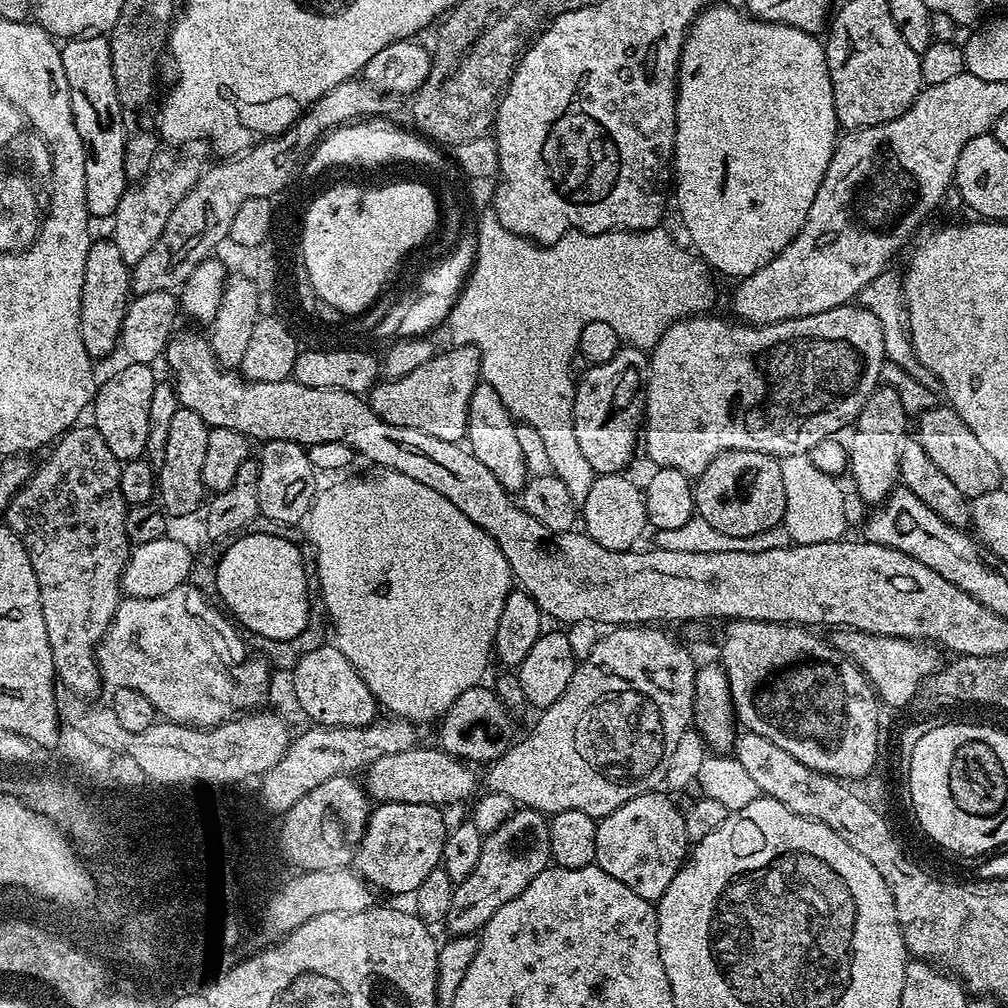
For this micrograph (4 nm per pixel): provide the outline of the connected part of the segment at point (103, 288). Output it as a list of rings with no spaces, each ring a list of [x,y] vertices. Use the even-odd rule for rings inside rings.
[[[110,238],[93,239],[86,254],[86,274],[82,278],[80,299],[80,333],[82,346],[89,356],[99,358],[110,354],[120,342],[122,318],[130,299],[130,265],[122,258],[122,250]]]

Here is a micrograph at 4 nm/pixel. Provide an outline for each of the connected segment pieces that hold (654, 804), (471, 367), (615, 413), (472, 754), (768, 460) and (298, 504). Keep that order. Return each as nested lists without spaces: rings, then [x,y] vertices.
[[[653,790],[630,798],[618,810],[599,817],[596,826],[596,867],[606,870],[610,878],[618,878],[622,886],[630,886],[638,898],[653,902],[666,894],[666,886],[674,882],[674,874],[678,874],[690,851],[684,812],[662,793]]]
[[[452,346],[449,352],[441,351],[426,366],[418,366],[406,378],[384,380],[370,392],[372,409],[394,426],[406,426],[434,434],[446,442],[460,442],[467,430],[467,408],[471,392],[481,379],[480,353],[471,346]]]
[[[621,346],[610,358],[610,362],[594,364],[585,370],[583,376],[575,381],[572,397],[574,398],[574,438],[578,438],[578,446],[586,457],[589,469],[599,475],[623,473],[632,455],[638,452],[638,433],[642,428],[644,414],[644,390],[642,374],[647,373],[649,353],[642,348]]]
[[[479,684],[463,691],[448,707],[438,724],[438,744],[441,751],[472,764],[492,763],[510,746],[510,739],[506,736],[509,713],[493,689],[484,687],[485,685]]]
[[[750,450],[718,454],[694,480],[695,515],[701,516],[719,533],[737,538],[760,534],[784,523],[786,493],[777,457]]]
[[[266,440],[258,453],[258,506],[260,516],[276,520],[279,524],[295,526],[308,515],[313,499],[318,491],[317,473],[314,471],[308,449],[295,444],[293,440]]]

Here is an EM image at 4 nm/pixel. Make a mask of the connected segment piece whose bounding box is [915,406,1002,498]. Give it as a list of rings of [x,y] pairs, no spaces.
[[[935,406],[921,412],[918,416],[920,425],[915,432],[926,454],[930,454],[934,466],[938,466],[938,470],[942,470],[942,474],[946,474],[946,478],[950,478],[950,482],[954,482],[954,486],[958,486],[958,490],[962,490],[966,497],[973,498],[999,489],[1002,477],[998,462],[994,462],[992,455],[982,447],[982,442],[974,438],[970,426],[962,422],[960,415],[950,406],[943,407]]]

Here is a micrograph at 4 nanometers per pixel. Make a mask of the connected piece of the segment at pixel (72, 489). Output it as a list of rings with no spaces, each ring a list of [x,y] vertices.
[[[73,426],[55,441],[52,453],[44,460],[41,468],[37,467],[29,477],[28,481],[17,490],[6,509],[6,523],[12,529],[12,533],[22,542],[26,554],[30,558],[30,566],[34,566],[34,578],[38,578],[38,594],[42,602],[42,622],[46,622],[46,638],[50,638],[50,650],[54,654],[54,666],[56,667],[56,679],[61,685],[64,684],[76,696],[96,696],[102,689],[102,679],[100,667],[96,665],[96,648],[100,645],[100,640],[106,634],[110,622],[114,618],[116,608],[122,599],[122,589],[120,579],[124,573],[124,567],[128,561],[130,545],[126,534],[126,514],[128,505],[122,498],[120,489],[120,465],[121,461],[110,454],[110,446],[106,446],[106,441],[102,434],[98,434],[95,426],[80,428]]]

